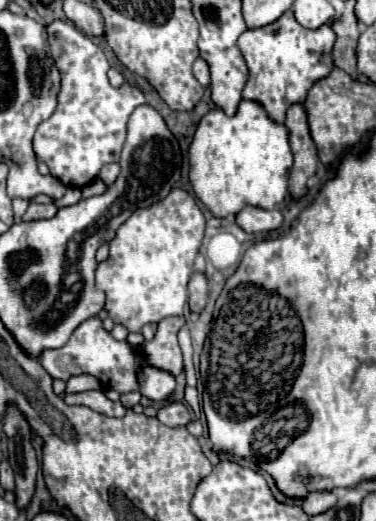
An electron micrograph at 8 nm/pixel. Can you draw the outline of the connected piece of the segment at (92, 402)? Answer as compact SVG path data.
M88 390L88 392L78 392L78 394L64 394L64 402L66 404L82 404L88 406L92 410L98 410L100 414L106 416L124 416L126 408L120 402L112 402L104 396L102 390Z

